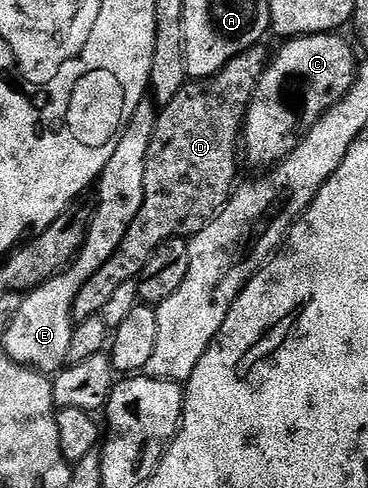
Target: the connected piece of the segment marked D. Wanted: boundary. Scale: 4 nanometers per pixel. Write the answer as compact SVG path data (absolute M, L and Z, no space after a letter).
M264 44L251 46L246 52L242 52L238 56L234 56L234 60L230 60L216 74L211 74L208 78L197 78L184 83L184 87L178 92L178 96L174 96L174 100L170 100L170 104L166 104L156 116L156 127L154 128L154 136L150 140L150 148L146 156L146 196L142 204L142 212L138 212L138 216L134 220L134 224L130 224L130 228L126 232L126 236L122 240L122 244L118 248L118 252L114 252L114 256L110 256L110 260L106 260L106 264L102 264L102 268L98 268L98 272L94 272L94 276L90 276L90 280L86 280L86 284L82 284L82 292L78 292L78 297L74 300L74 308L72 309L73 323L85 322L91 318L103 315L106 303L111 299L114 288L120 287L127 282L135 282L139 278L142 268L146 268L146 264L150 260L150 256L156 251L161 244L168 242L171 238L191 239L192 235L202 232L202 228L206 228L206 224L210 224L222 212L224 205L231 200L233 193L238 185L236 179L236 154L238 158L238 147L242 142L242 131L244 128L244 117L248 111L248 105L252 99L252 94L256 90L258 80L262 76L262 72L268 67L270 61L270 50L264 47Z

